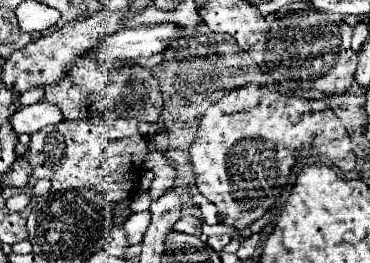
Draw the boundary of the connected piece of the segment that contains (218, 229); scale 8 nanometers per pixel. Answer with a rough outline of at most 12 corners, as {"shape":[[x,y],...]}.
{"shape":[[222,223],[209,226],[202,231],[208,236],[227,234],[231,239],[242,241],[233,227]]}

